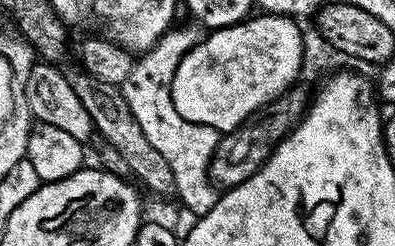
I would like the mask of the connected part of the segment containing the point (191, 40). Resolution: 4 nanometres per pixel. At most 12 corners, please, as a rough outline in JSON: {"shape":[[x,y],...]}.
{"shape":[[174,26],[120,89],[174,171],[176,196],[205,216],[220,192],[198,156],[220,134],[176,111],[173,78],[202,39]]}

